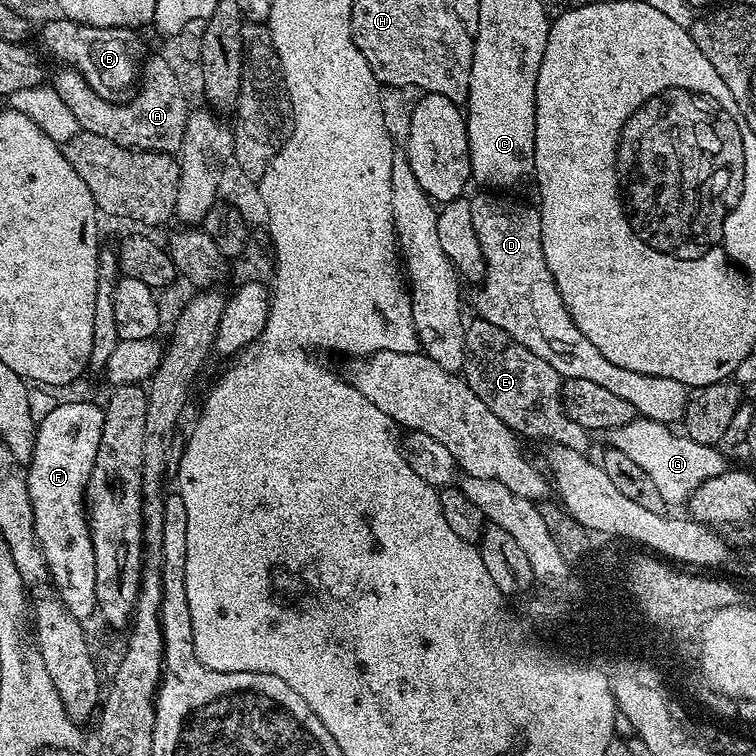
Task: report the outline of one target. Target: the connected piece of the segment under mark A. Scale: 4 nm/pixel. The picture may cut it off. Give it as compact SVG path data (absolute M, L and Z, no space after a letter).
M154 54L154 56L149 55L147 59L145 59L142 65L142 83L139 85L140 93L137 94L133 100L128 100L125 104L116 104L120 102L113 102L107 96L100 96L90 87L87 82L85 82L84 77L80 75L79 72L75 70L60 70L64 72L60 72L56 76L56 80L54 80L54 87L56 90L56 95L61 98L61 101L66 104L66 110L70 114L74 114L74 118L77 119L79 127L83 129L85 132L89 132L90 134L102 134L102 138L110 138L110 142L114 142L118 146L122 146L123 148L134 148L142 152L167 152L169 154L176 154L180 151L180 143L182 142L182 138L184 137L184 131L186 130L186 122L188 121L188 114L190 111L190 105L188 105L188 100L190 100L189 93L182 93L181 85L177 81L177 77L174 75L173 71L170 70L170 65L166 62L166 58L161 56L161 54Z

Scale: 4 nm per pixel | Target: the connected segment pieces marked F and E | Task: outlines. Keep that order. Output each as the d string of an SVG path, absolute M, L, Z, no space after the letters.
M57 403L56 408L37 423L36 441L26 468L28 493L34 514L34 534L40 547L40 555L44 557L44 567L48 569L51 587L58 599L64 603L64 609L77 618L85 618L84 616L96 612L94 546L88 529L86 493L90 470L94 470L94 458L98 454L98 442L102 442L103 425L104 409L99 403Z
M476 318L464 329L464 366L462 378L490 406L494 414L517 437L529 436L532 440L548 440L549 445L561 444L575 452L587 453L588 429L578 426L564 412L560 401L562 378L550 366L550 362L542 362L538 354L526 350L506 330L494 326L490 322Z

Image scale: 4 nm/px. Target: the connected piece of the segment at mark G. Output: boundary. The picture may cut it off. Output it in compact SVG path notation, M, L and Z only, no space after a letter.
M637 418L626 422L626 426L612 428L606 434L606 440L612 448L617 448L636 468L641 468L652 479L656 487L655 495L665 505L683 505L706 482L706 478L714 478L726 470L724 456L719 447L710 444L695 444L689 436L672 433L667 424L659 424L653 420Z

